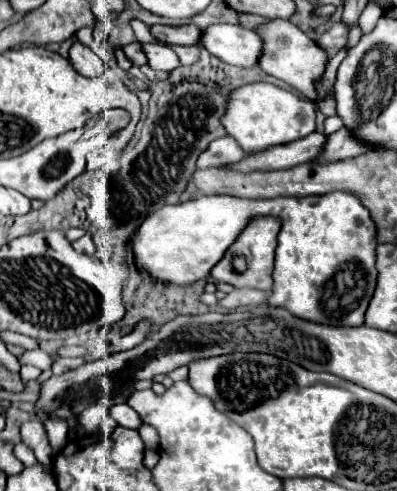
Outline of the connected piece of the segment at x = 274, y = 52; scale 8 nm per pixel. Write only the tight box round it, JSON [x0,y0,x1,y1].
[254,20,336,116]

